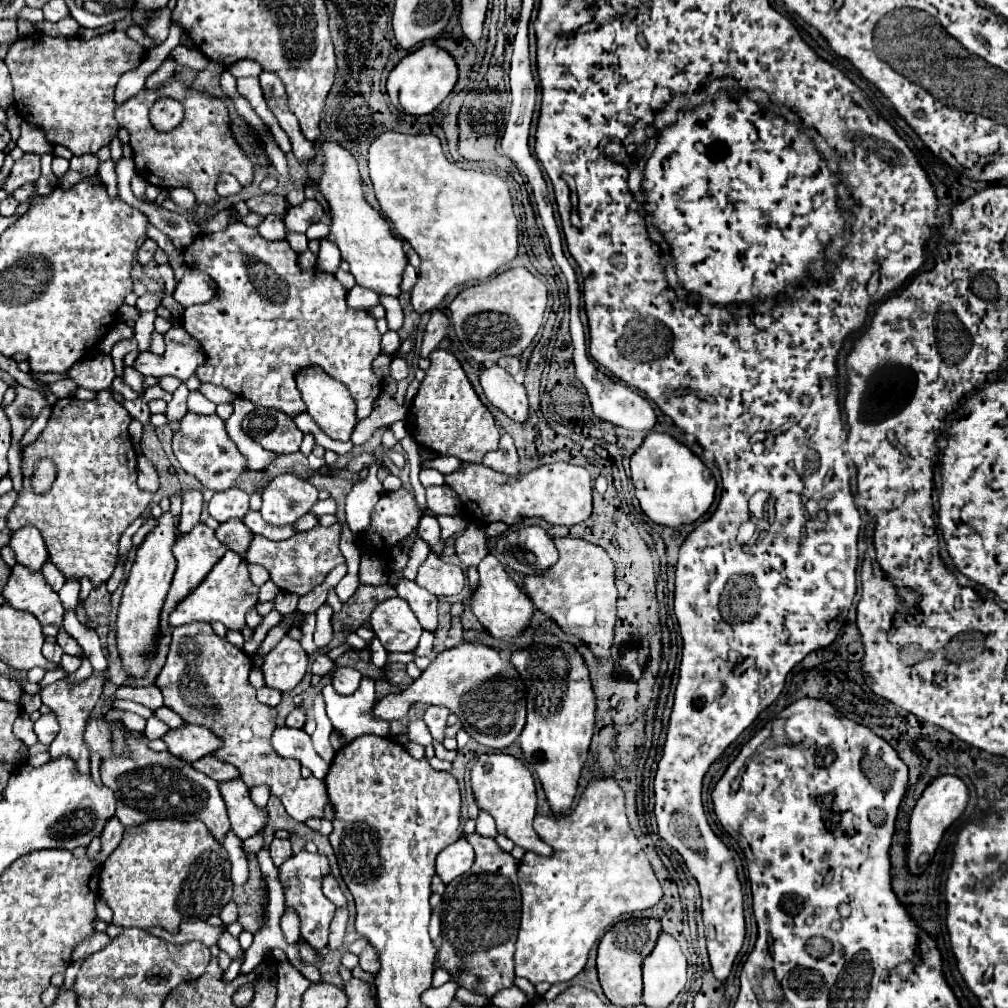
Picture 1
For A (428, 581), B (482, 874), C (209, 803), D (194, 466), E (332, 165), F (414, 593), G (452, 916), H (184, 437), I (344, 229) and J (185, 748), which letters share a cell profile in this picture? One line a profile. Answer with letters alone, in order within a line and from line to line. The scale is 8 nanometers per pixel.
A
B G
C
D H
E I
F
J

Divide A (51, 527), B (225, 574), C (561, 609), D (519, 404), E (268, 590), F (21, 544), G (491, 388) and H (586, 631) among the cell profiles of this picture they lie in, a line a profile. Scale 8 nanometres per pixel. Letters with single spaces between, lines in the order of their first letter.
A
B
C H
D G
E
F

